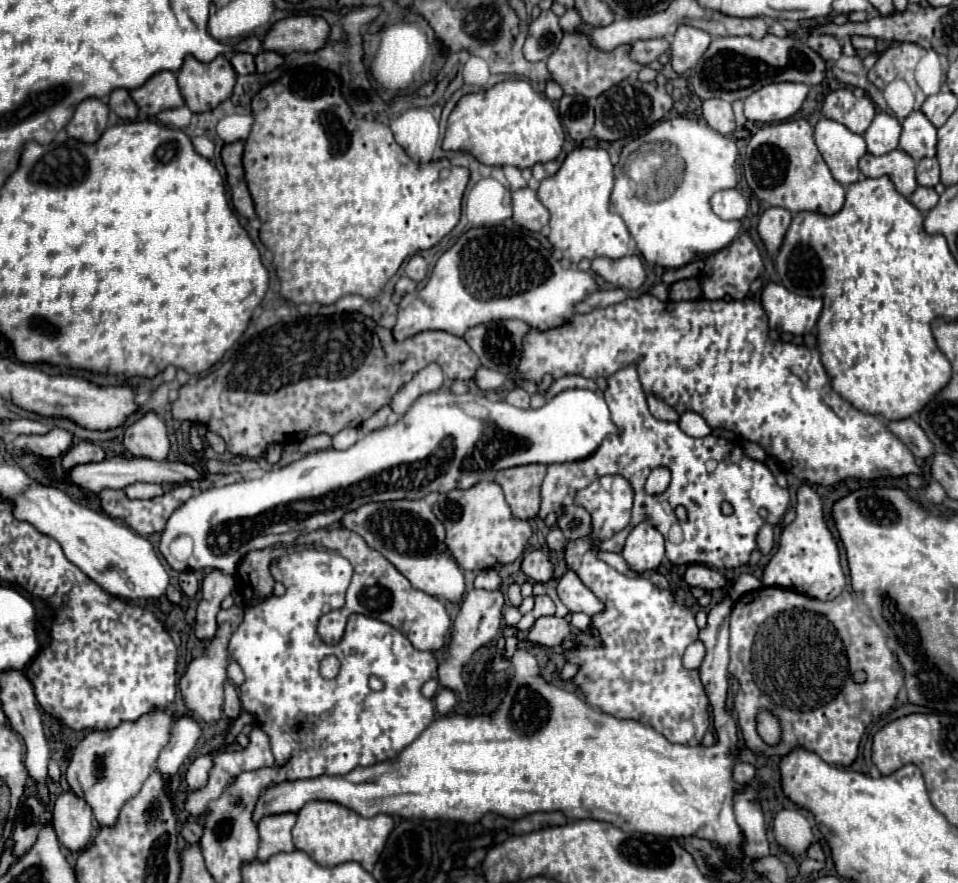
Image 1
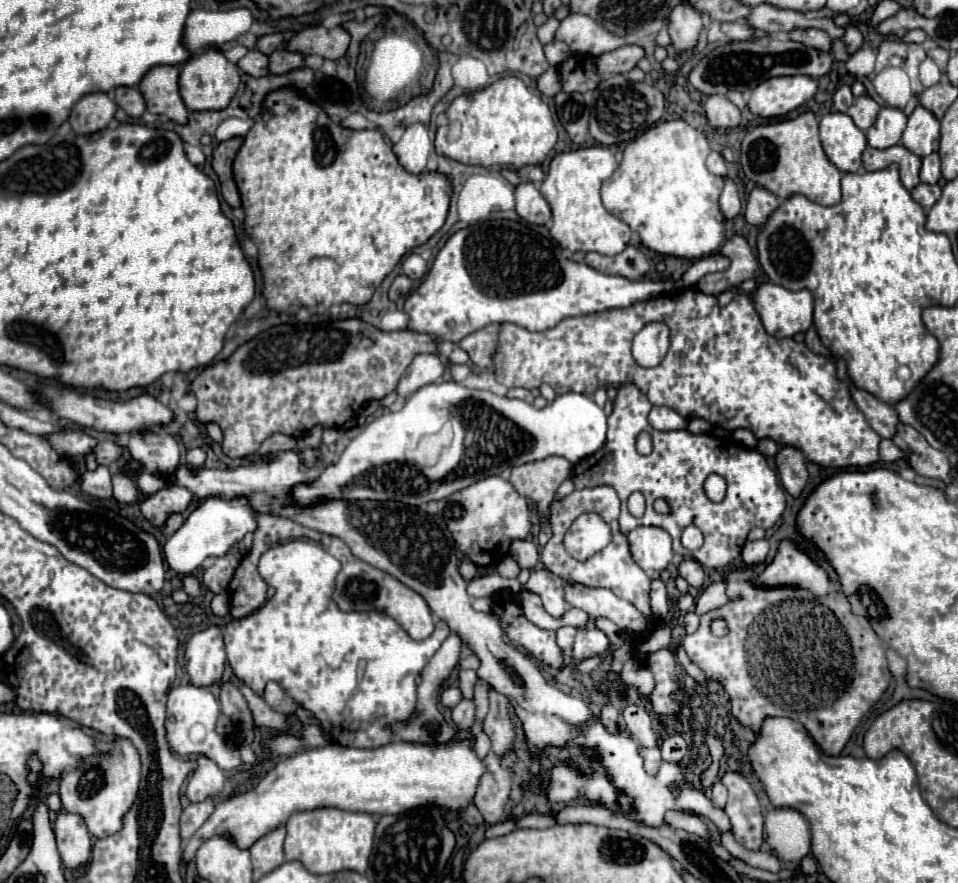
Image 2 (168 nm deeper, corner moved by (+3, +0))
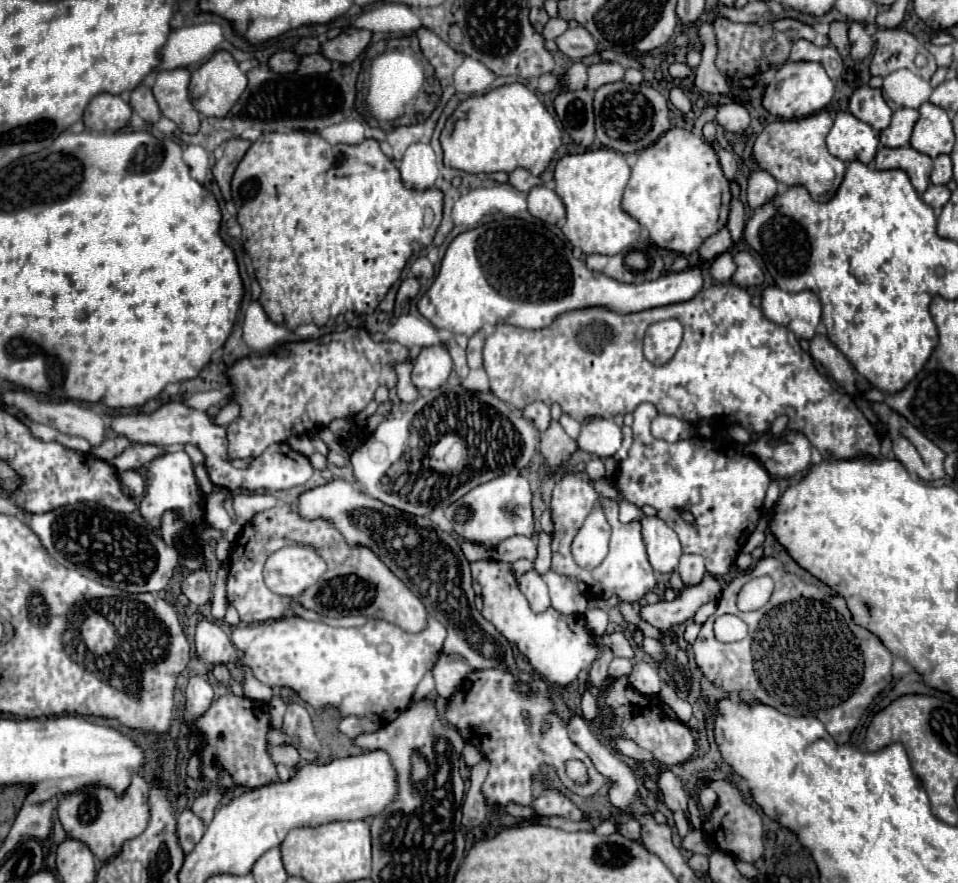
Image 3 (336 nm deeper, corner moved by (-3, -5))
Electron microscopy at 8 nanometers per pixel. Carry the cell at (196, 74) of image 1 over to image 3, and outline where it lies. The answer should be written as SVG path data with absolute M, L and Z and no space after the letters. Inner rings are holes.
M217 51L209 61L205 61L199 69L193 71L189 93L191 93L193 105L199 113L203 113L205 117L225 117L245 87L247 87L247 77L239 69L239 65L231 57L231 53Z

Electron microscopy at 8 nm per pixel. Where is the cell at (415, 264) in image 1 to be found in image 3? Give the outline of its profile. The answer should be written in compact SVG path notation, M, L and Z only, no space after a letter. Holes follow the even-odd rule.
M417 257L411 263L411 271L415 277L433 277L433 263L427 257Z

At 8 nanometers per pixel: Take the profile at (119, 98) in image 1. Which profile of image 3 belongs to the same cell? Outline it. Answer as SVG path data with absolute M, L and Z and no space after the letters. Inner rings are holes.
M139 85L137 89L133 89L131 93L131 107L133 111L143 117L147 123L157 123L161 119L161 111L159 111L159 105L151 93L149 87L145 85Z

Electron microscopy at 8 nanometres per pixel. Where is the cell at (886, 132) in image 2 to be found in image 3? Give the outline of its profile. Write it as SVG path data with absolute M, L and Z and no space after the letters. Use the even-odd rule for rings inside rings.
M909 107L897 109L893 113L889 127L881 131L881 145L885 145L885 147L907 145L917 119L919 119L919 109L909 109Z

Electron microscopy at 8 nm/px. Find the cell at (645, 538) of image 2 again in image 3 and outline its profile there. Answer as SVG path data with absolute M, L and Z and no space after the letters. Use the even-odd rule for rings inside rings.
M639 517L643 525L643 541L647 547L649 563L657 573L671 573L681 557L681 543L677 533L659 517Z

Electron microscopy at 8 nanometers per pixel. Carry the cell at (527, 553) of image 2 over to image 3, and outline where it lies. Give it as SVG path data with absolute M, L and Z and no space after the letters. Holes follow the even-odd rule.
M515 535L515 537L507 537L503 541L499 541L493 549L493 557L495 559L503 559L503 561L517 561L517 559L535 559L537 555L537 545L531 537L523 537L523 535Z

